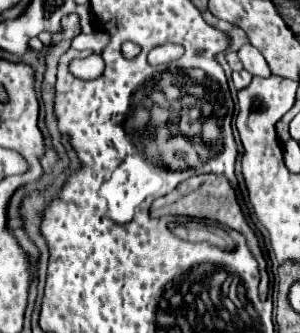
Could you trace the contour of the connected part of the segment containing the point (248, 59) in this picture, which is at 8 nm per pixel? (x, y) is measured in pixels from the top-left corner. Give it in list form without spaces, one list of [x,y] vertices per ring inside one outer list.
[[[243,44],[243,46],[239,48],[239,60],[243,62],[245,70],[251,72],[253,76],[263,76],[263,78],[267,78],[267,76],[271,74],[271,70],[269,70],[263,54],[261,54],[255,46],[251,46],[251,44]]]

